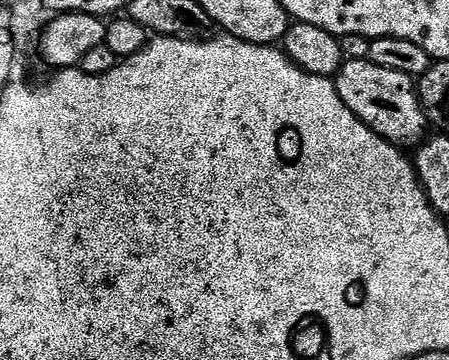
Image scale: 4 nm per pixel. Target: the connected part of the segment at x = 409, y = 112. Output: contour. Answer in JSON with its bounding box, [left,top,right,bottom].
[335,58,427,144]

